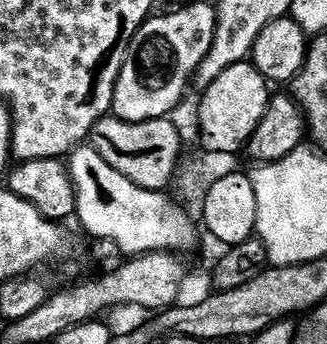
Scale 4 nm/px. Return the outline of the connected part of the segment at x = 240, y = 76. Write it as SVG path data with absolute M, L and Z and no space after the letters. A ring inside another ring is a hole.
M245 62L230 66L214 82L203 89L204 97L200 100L200 128L208 137L203 147L207 151L222 151L239 153L252 137L254 117L263 117L268 109L270 99L269 81L264 79L261 72L257 72L251 63ZM252 87L256 87L256 108L252 105Z

